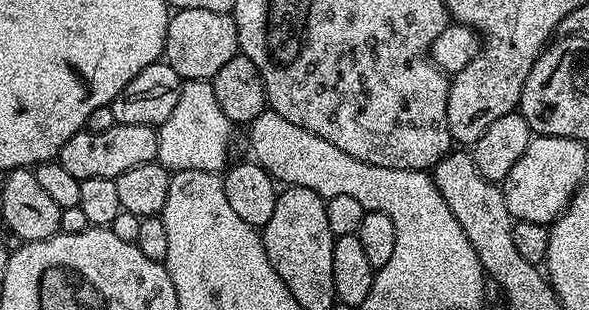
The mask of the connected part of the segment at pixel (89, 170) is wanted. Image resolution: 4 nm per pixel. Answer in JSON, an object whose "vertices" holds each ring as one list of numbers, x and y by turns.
{"vertices":[[115,123,112,129,104,129,104,133,92,133,81,130,70,138,60,149,57,162,72,173,72,177,84,180,88,177,108,177,118,179,120,173,128,173,128,169,136,169,136,165,155,162,158,158,158,131,148,125,128,125,127,123]]}

